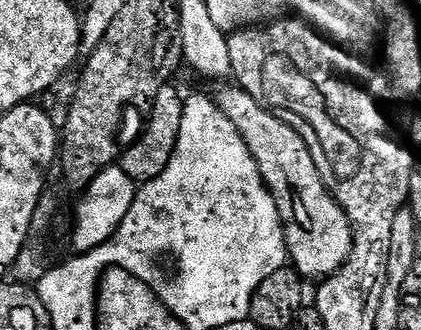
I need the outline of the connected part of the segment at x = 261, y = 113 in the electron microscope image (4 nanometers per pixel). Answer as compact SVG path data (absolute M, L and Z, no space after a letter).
M240 86L228 88L218 96L218 107L244 139L264 185L268 187L268 193L278 206L291 267L301 277L309 276L316 281L333 276L353 253L353 227L320 179L316 163L312 161L301 133L283 124L275 116L275 111L269 110L250 93Z

